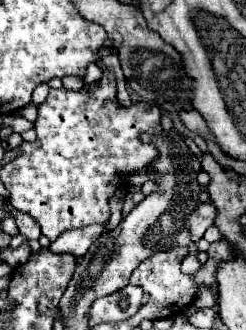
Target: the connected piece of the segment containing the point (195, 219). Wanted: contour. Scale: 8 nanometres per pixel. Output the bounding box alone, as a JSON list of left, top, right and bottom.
[187,204,217,242]

